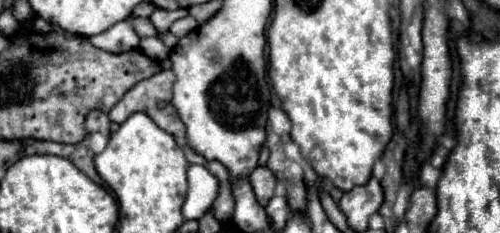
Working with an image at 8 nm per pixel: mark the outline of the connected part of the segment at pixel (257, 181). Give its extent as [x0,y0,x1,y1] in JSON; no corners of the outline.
[250,167,276,205]

